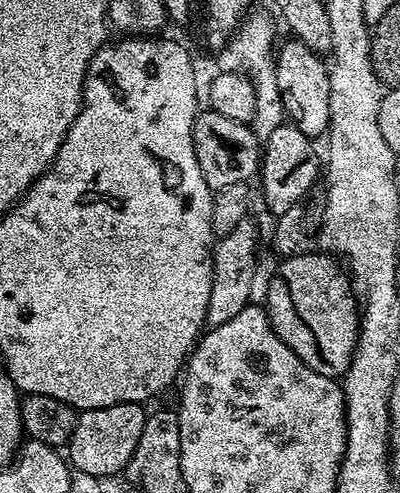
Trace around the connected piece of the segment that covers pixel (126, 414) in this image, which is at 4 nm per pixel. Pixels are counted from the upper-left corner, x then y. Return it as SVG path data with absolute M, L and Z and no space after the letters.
M116 403L110 407L80 412L73 436L67 444L68 462L83 473L98 477L120 476L131 461L131 453L135 453L135 445L139 445L146 414L146 408L140 403Z

